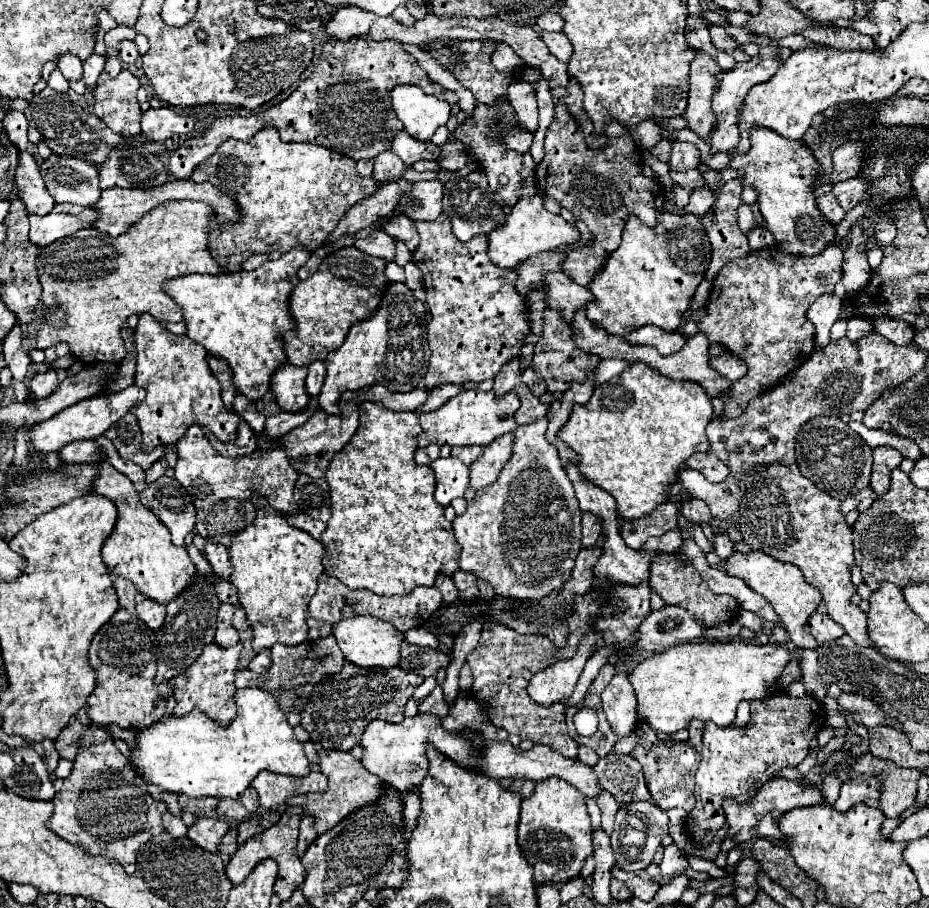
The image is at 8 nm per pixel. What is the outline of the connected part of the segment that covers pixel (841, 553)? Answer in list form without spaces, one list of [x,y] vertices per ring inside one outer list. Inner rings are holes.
[[[771,464],[771,468],[759,468],[755,476],[743,476],[739,484],[735,484],[731,476],[719,484],[711,484],[701,472],[689,468],[681,472],[679,480],[691,496],[701,498],[709,506],[715,518],[737,522],[739,532],[745,538],[743,542],[753,550],[795,564],[803,572],[803,578],[821,592],[829,610],[827,614],[845,628],[845,634],[859,646],[873,646],[867,634],[867,614],[851,604],[851,596],[855,594],[849,572],[849,566],[853,564],[853,536],[851,528],[845,524],[845,516],[839,512],[841,500],[817,492],[815,486],[811,486],[811,480],[807,480],[795,464]]]

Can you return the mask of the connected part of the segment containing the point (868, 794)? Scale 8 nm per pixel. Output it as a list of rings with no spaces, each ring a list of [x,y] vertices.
[[[859,774],[859,776],[847,780],[841,786],[841,794],[839,794],[839,798],[833,806],[839,812],[845,812],[855,802],[865,802],[869,798],[879,798],[881,796],[881,784],[879,782],[881,782],[879,776],[873,776],[873,774]]]

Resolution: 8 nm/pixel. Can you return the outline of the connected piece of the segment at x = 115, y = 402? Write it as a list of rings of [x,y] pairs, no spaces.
[[[131,384],[129,388],[125,388],[121,392],[105,392],[105,394],[93,396],[93,398],[81,400],[79,404],[65,408],[63,412],[55,414],[53,418],[39,424],[39,428],[35,428],[35,452],[45,452],[45,454],[59,452],[65,444],[69,444],[73,440],[99,438],[103,432],[107,432],[107,428],[111,428],[117,420],[121,420],[127,412],[131,412],[143,400],[145,400],[145,392],[143,392],[143,388],[139,388],[135,384]]]

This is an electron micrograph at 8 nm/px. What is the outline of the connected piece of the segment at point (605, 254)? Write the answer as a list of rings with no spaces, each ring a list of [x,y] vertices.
[[[557,104],[555,106],[555,122],[551,122],[551,126],[547,128],[547,136],[545,136],[545,158],[539,162],[539,166],[535,170],[539,188],[549,198],[555,198],[563,208],[571,210],[573,216],[583,220],[587,224],[587,228],[595,234],[595,244],[591,248],[571,250],[563,264],[565,274],[571,280],[575,280],[579,286],[587,286],[603,270],[603,264],[609,258],[609,254],[619,248],[621,232],[623,232],[629,216],[637,216],[647,226],[655,228],[657,218],[663,214],[665,198],[661,194],[661,186],[657,180],[651,180],[643,174],[641,154],[637,150],[637,144],[631,138],[631,132],[625,126],[621,126],[619,122],[611,122],[607,126],[607,138],[609,138],[609,144],[605,150],[587,148],[587,144],[583,140],[583,130],[579,128],[579,124],[575,124],[575,118],[569,116],[569,112],[567,112],[567,108],[563,108],[563,104]]]

